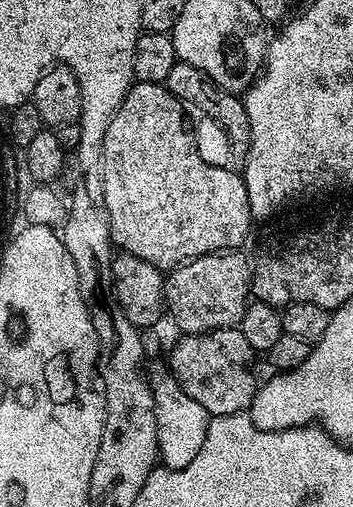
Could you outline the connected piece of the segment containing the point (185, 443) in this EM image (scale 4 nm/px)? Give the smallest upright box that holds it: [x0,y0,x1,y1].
[147,363,211,463]

